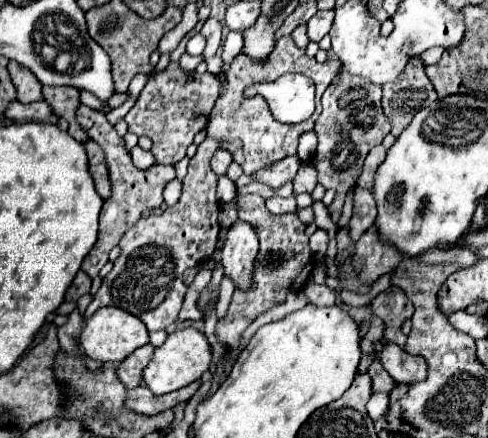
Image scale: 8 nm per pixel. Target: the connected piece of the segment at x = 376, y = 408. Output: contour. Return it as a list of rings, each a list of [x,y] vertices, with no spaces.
[[[372,393],[372,397],[370,397],[370,401],[368,401],[366,407],[368,407],[370,417],[376,421],[378,417],[384,415],[386,405],[388,405],[388,393]]]

